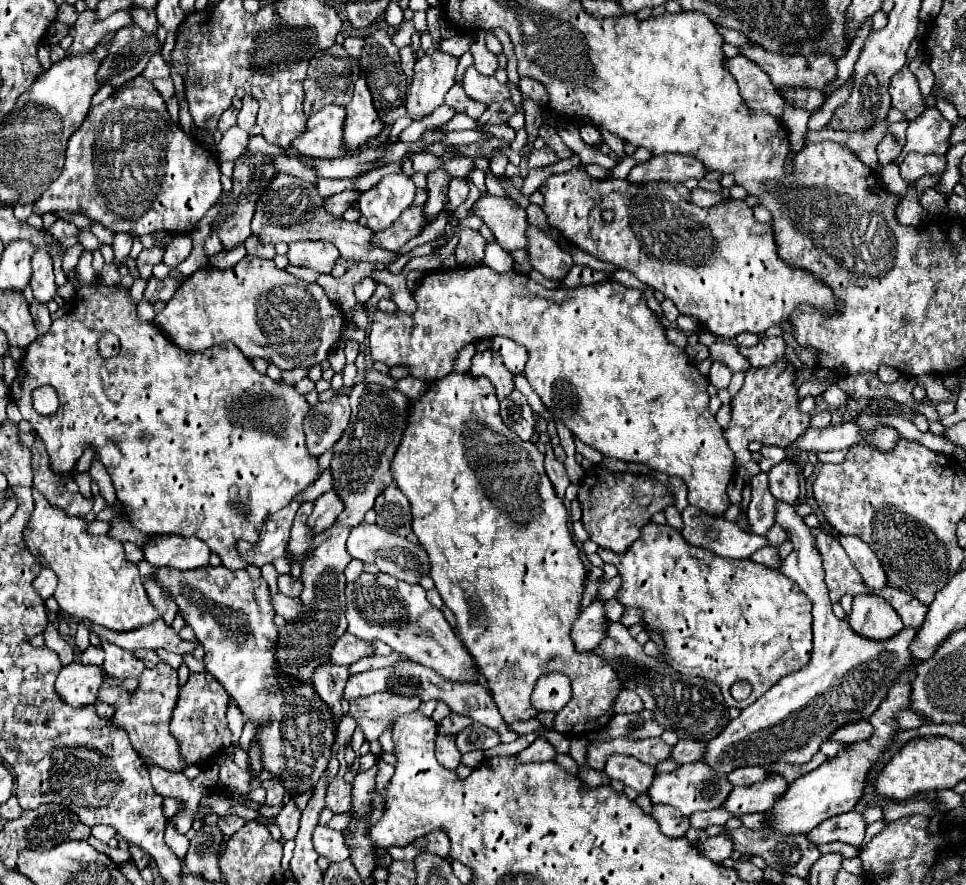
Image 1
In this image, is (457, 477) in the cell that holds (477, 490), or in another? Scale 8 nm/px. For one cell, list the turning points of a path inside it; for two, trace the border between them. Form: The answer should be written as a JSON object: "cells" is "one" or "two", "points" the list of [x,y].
{"cells":"one","points":[[466,487]]}

